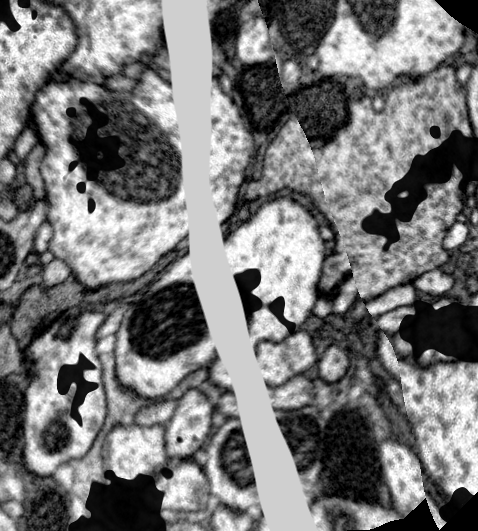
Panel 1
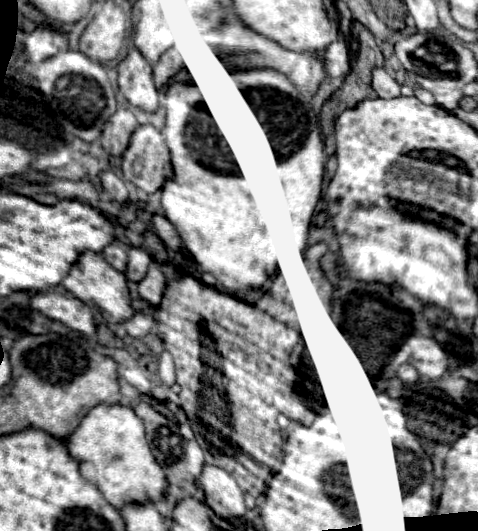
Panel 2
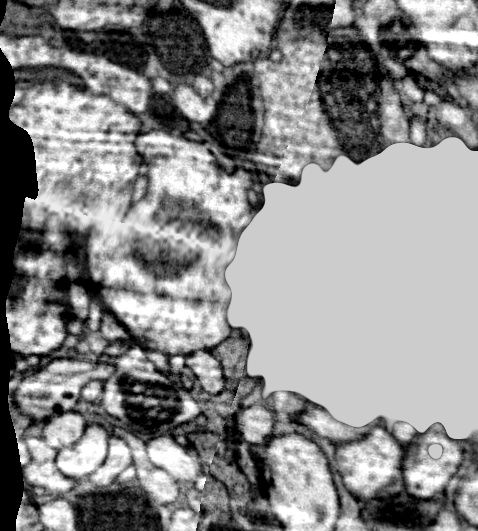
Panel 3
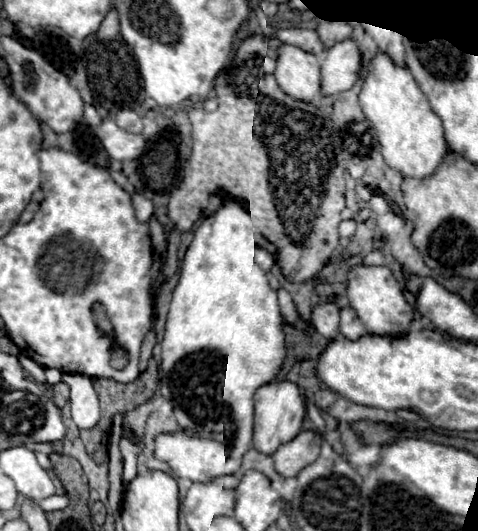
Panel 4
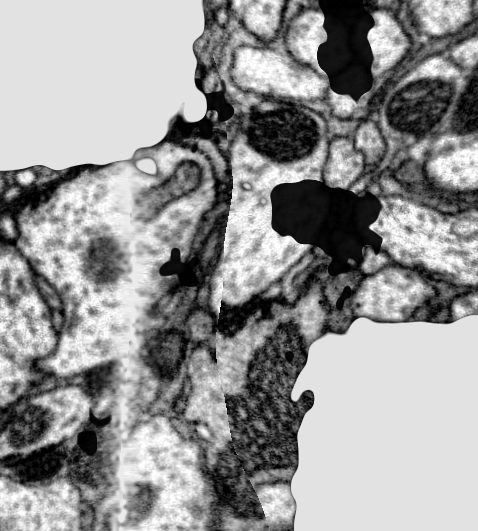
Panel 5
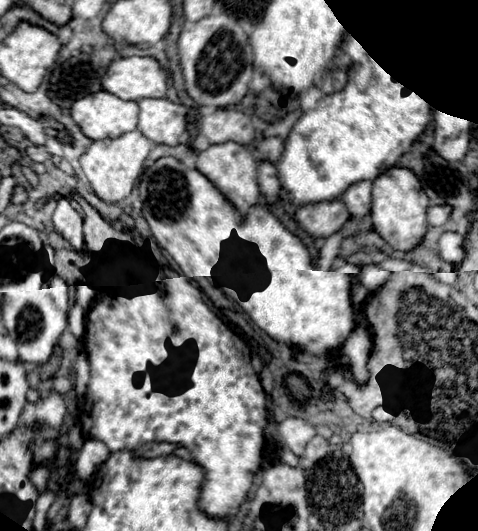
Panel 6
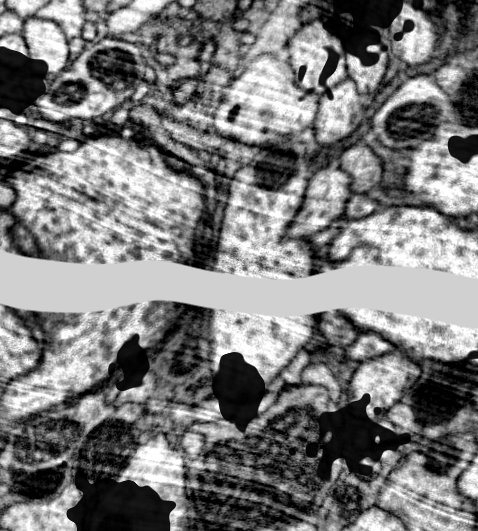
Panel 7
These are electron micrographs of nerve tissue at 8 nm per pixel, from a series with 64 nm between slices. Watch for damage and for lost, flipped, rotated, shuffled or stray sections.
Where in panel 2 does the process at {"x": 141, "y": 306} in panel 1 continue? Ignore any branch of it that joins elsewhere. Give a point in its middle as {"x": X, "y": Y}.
{"x": 229, "y": 208}

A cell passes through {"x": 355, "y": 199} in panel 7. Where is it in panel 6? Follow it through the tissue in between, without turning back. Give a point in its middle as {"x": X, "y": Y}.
{"x": 271, "y": 148}

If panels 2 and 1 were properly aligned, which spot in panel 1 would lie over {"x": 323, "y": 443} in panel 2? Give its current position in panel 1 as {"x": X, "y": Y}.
{"x": 359, "y": 54}

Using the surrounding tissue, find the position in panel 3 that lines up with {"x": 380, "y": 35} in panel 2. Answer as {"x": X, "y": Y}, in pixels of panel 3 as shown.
{"x": 209, "y": 418}

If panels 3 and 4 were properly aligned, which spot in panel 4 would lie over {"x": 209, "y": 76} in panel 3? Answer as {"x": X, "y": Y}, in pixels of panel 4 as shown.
{"x": 138, "y": 110}

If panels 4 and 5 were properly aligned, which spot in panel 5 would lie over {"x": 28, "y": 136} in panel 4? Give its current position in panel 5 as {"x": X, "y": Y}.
{"x": 40, "y": 375}

